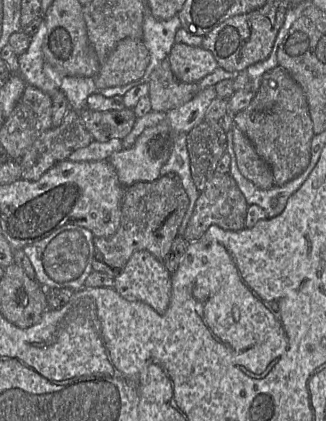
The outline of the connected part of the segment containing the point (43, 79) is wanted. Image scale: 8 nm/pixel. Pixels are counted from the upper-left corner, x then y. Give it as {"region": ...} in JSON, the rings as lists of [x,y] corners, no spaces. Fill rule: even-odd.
{"region":[[[43,20],[37,32],[31,37],[29,48],[18,56],[19,74],[28,85],[37,87],[47,94],[62,92],[45,76],[43,64],[43,42],[47,32],[45,20]]]}

